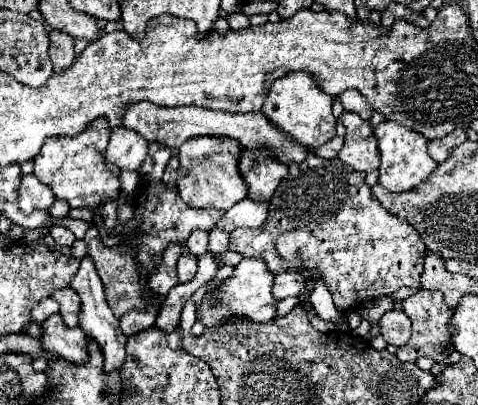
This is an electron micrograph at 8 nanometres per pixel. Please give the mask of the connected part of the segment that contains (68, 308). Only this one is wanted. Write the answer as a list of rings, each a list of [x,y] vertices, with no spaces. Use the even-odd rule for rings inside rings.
[[[70,287],[56,289],[52,297],[60,303],[60,315],[68,327],[78,327],[78,311],[80,311],[80,297]]]

